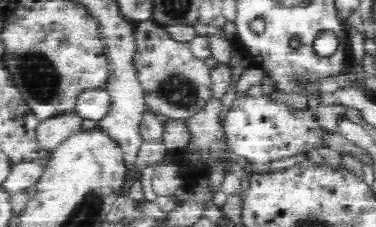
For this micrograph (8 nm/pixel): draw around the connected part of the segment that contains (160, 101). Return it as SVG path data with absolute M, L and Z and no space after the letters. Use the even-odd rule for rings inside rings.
M152 19L146 23L137 22L134 31L138 49L134 55L134 66L142 86L147 108L168 119L190 119L198 115L206 103L213 98L211 89L211 68L205 61L194 59L188 42L170 37L162 25Z

